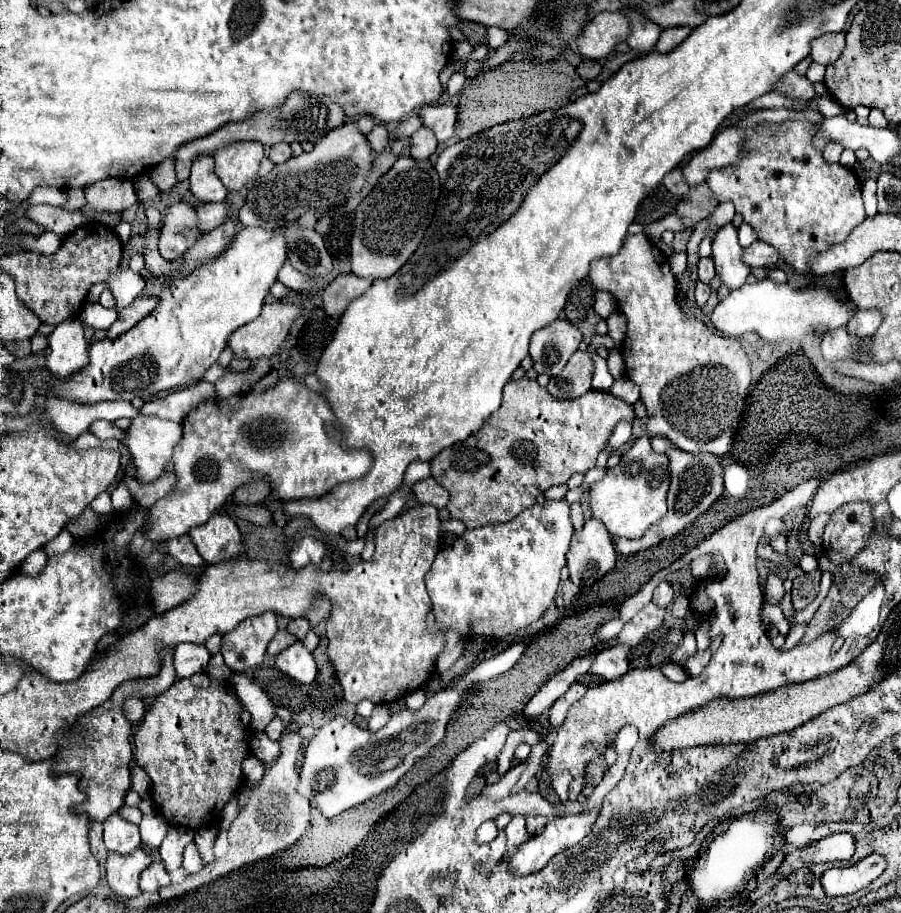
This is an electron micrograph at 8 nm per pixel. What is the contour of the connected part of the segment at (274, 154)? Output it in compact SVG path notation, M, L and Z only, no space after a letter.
M279 143L279 145L273 145L271 151L269 151L269 159L279 165L279 163L285 163L287 159L291 157L291 149L287 143Z

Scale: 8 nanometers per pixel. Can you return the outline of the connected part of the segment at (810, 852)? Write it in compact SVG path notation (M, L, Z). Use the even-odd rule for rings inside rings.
M849 833L829 835L821 841L815 841L813 845L805 849L797 849L789 853L781 865L785 865L785 875L789 875L795 869L801 869L811 863L827 863L827 861L851 861L855 853L855 839Z

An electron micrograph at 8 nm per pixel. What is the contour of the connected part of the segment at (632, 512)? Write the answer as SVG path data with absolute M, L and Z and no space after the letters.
M639 437L631 451L621 457L615 469L607 469L607 475L591 487L589 505L593 517L601 519L611 537L639 539L649 525L659 521L667 511L667 491L669 491L669 459L665 453L655 453L651 447L651 437Z

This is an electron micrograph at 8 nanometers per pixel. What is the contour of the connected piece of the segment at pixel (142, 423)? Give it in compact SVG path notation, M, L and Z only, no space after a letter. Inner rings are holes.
M139 415L127 429L127 447L135 459L137 481L149 485L163 473L163 465L171 461L173 445L181 439L181 423Z

